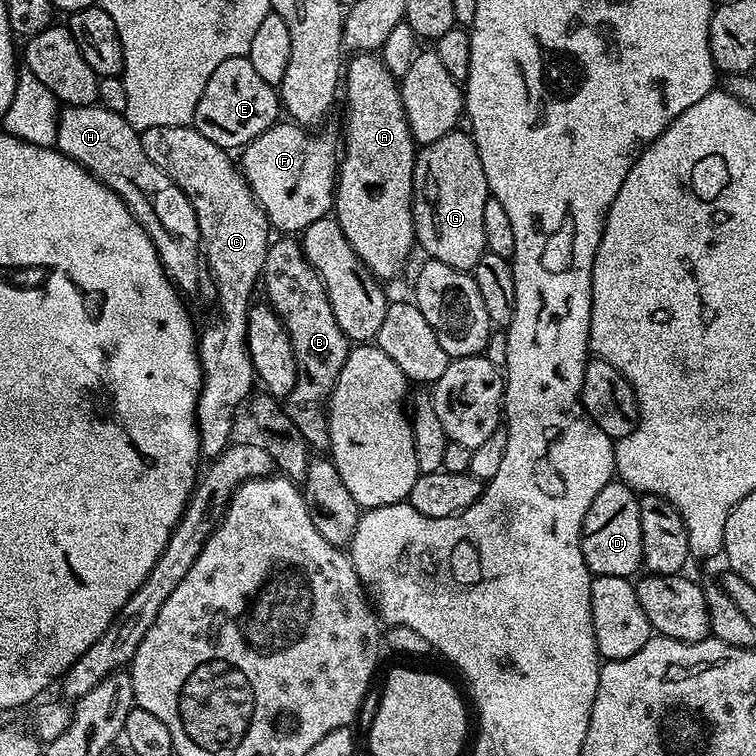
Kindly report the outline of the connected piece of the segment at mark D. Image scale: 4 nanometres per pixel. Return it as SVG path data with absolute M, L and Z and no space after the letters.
M614 478L606 486L602 486L602 490L598 490L594 502L590 502L590 510L586 510L586 518L580 531L580 545L582 558L593 577L632 578L641 571L644 555L642 554L640 496L633 492L631 486L619 478Z

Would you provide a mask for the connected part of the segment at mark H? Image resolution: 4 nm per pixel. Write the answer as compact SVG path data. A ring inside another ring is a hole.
M64 106L59 109L56 151L78 162L95 180L101 180L134 214L154 242L164 273L189 301L211 305L216 299L216 278L208 269L204 246L200 243L198 218L190 198L142 150L140 133L135 132L123 115L99 106Z

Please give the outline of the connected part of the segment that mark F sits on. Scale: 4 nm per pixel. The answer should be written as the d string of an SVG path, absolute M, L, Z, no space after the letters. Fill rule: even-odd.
M277 122L267 128L261 136L245 144L239 153L239 170L262 206L269 225L275 231L277 228L277 233L303 233L304 228L310 226L310 222L318 222L318 218L329 215L333 211L338 167L338 140L337 137L335 140L328 132L322 133L321 136L315 136L316 134L315 131L301 128L299 124Z

